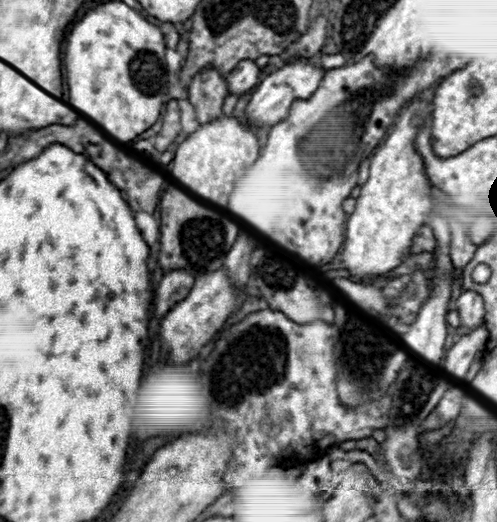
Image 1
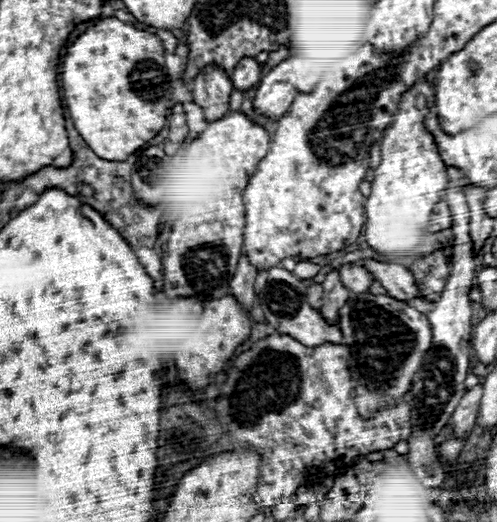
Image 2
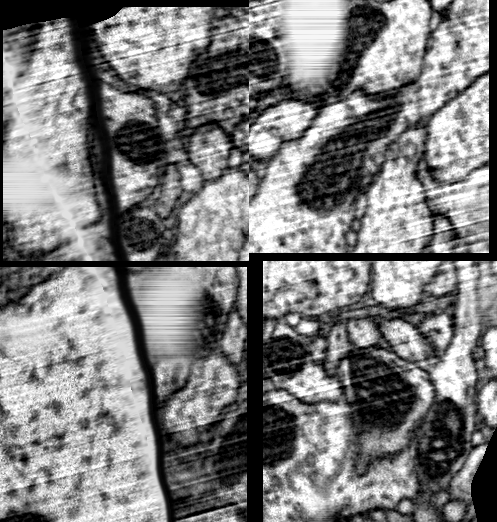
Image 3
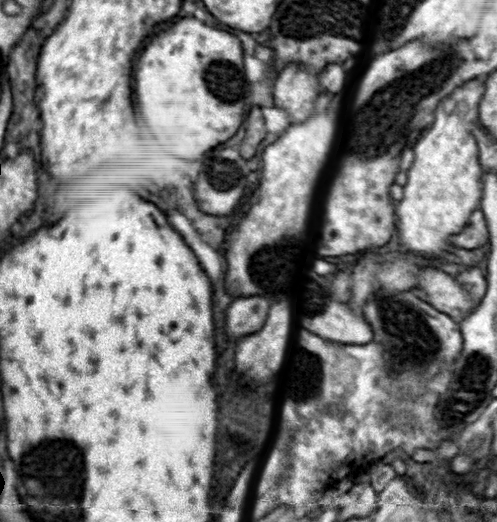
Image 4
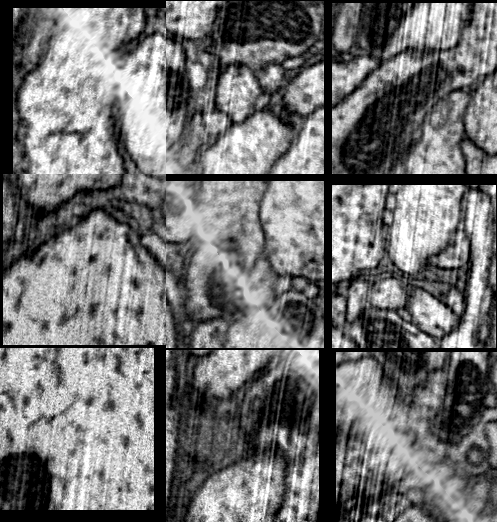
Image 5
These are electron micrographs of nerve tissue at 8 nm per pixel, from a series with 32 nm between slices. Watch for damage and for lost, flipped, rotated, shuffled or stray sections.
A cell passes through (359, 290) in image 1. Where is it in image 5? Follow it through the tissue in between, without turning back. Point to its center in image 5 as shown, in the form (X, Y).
(429, 315)

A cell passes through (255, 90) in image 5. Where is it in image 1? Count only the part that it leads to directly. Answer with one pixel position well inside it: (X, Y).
(206, 95)

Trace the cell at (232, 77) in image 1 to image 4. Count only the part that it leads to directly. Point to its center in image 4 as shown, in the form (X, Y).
(331, 79)

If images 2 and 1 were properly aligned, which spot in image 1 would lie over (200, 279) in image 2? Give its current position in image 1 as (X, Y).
(196, 250)

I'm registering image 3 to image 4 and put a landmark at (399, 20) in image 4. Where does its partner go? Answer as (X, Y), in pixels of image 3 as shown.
(347, 67)

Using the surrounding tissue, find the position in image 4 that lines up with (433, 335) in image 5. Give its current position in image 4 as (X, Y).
(454, 316)

